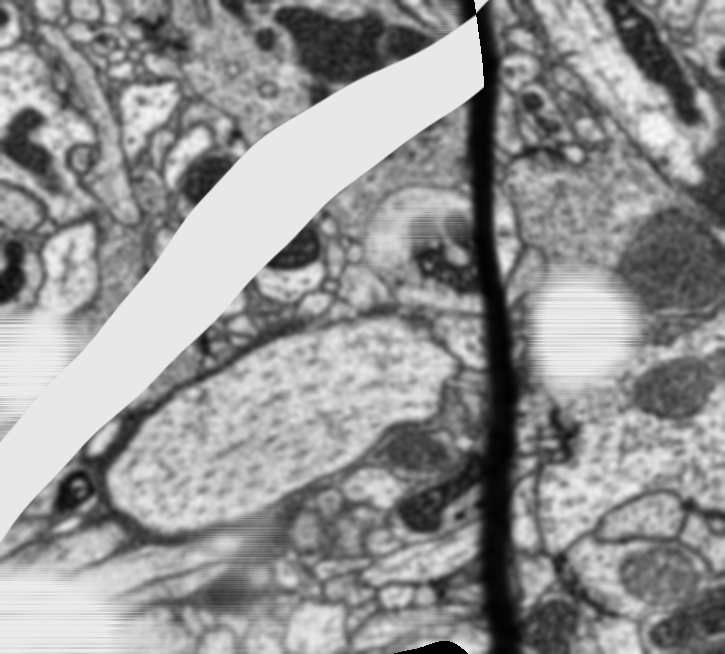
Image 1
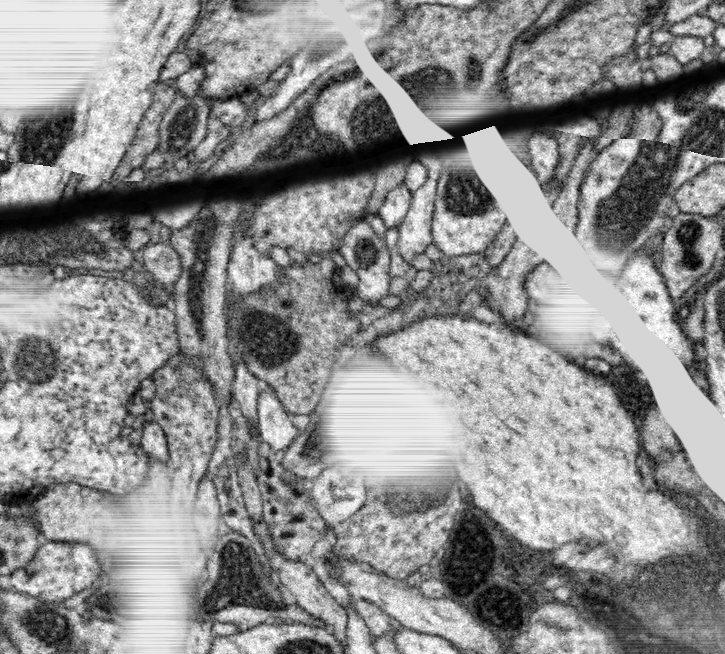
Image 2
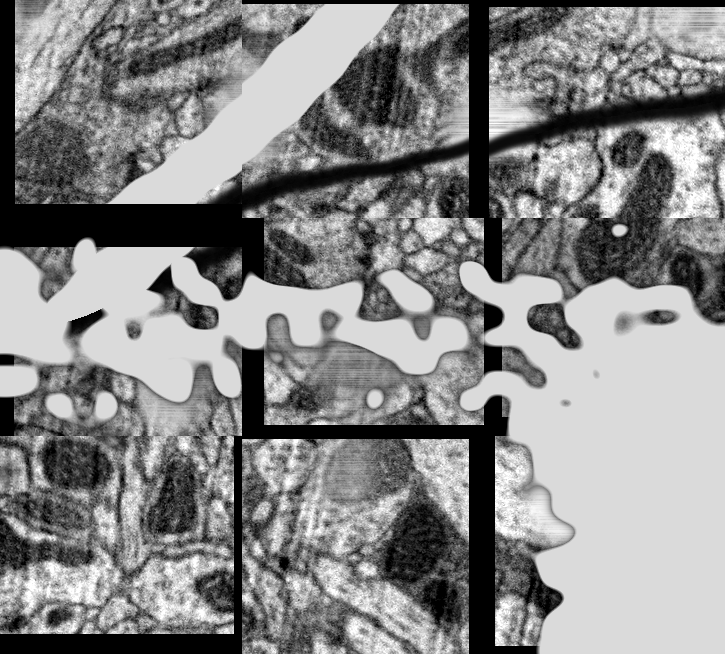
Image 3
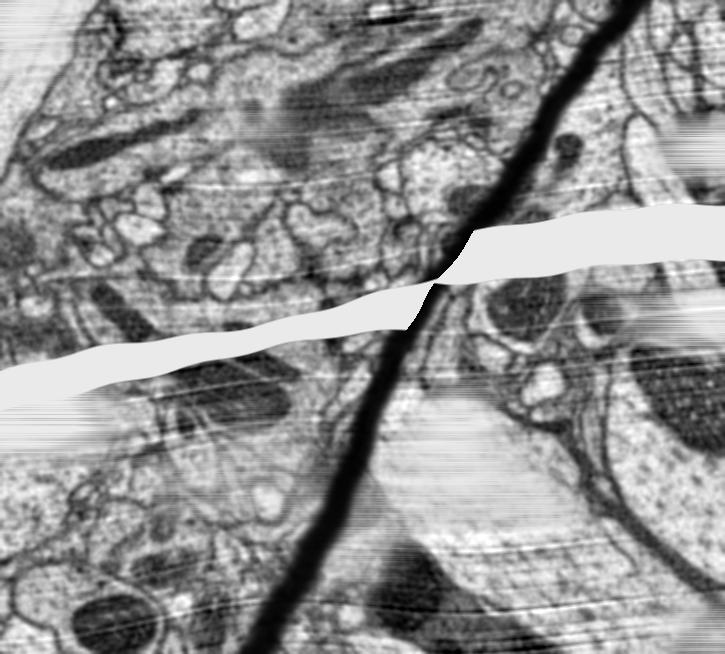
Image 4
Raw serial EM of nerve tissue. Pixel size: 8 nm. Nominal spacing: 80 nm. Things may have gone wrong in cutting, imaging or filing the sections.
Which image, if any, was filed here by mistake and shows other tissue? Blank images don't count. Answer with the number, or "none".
none

